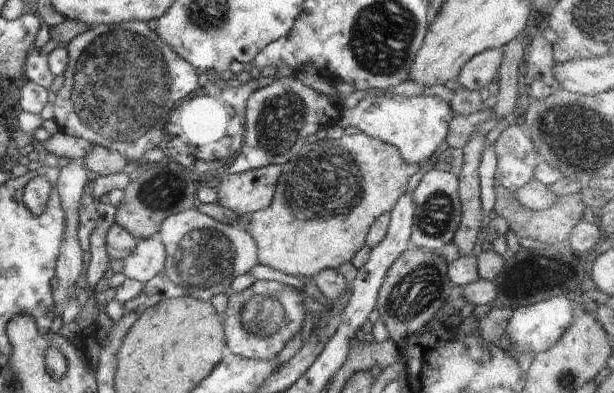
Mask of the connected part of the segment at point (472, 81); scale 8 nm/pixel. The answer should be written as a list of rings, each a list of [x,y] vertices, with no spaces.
[[[501,47],[480,52],[480,54],[474,56],[463,65],[463,68],[459,71],[457,80],[454,80],[454,82],[457,82],[457,84],[460,84],[460,86],[467,90],[485,93],[487,84],[492,80],[497,80],[499,68],[504,64],[505,60],[504,50],[505,48]]]

